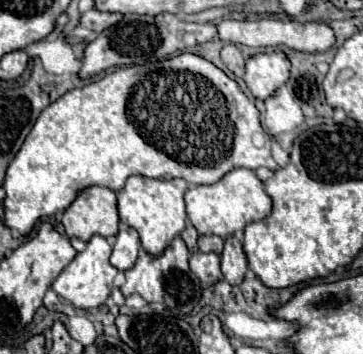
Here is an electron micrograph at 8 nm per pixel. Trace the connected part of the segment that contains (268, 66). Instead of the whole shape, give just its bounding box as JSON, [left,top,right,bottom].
[243,51,289,101]

